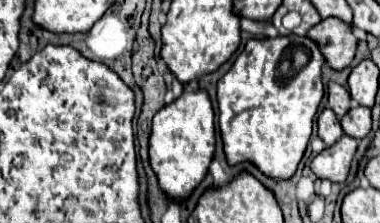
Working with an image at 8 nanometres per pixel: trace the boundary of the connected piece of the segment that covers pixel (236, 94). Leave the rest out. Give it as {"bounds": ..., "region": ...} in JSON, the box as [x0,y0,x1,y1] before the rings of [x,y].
{"bounds":[219,36,325,180],"region":[[[279,36],[279,38],[251,38],[245,50],[237,56],[233,68],[219,80],[219,126],[229,166],[249,162],[273,180],[289,180],[307,148],[313,130],[313,116],[323,100],[321,66],[325,64],[319,46],[307,36]]]}

